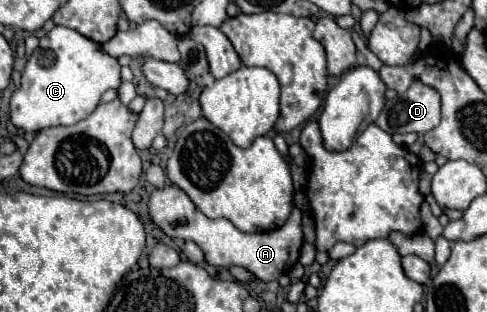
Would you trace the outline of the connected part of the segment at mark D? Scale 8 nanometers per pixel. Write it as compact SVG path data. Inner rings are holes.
M411 84L403 94L385 92L385 106L377 118L377 126L389 134L425 134L439 124L441 100L435 88ZM391 108L391 110L389 110Z

